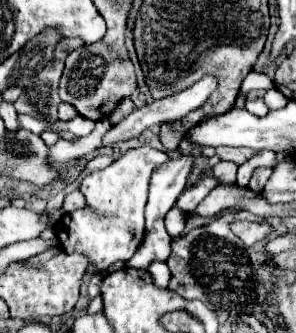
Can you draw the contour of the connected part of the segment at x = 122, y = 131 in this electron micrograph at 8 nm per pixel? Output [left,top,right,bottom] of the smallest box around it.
[102,76,218,146]

